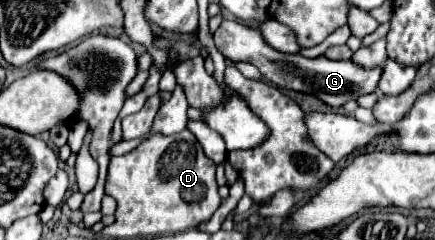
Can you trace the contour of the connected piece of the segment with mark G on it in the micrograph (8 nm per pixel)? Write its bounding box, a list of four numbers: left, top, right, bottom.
[214,19,382,109]

